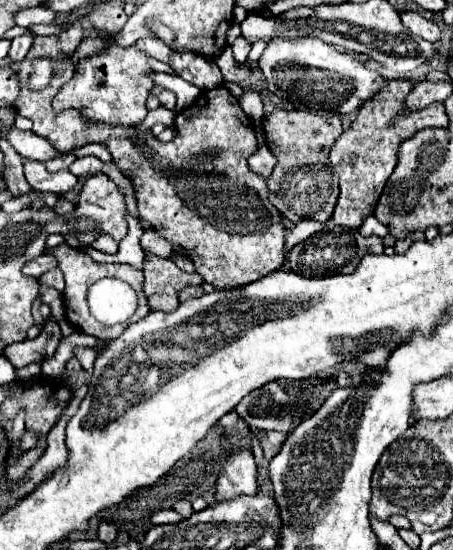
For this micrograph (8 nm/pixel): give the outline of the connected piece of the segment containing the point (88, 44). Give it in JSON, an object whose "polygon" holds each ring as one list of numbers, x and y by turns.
{"polygon":[[86,37,80,42,80,46,74,50,74,58,84,58,97,54,102,50,102,38]]}

